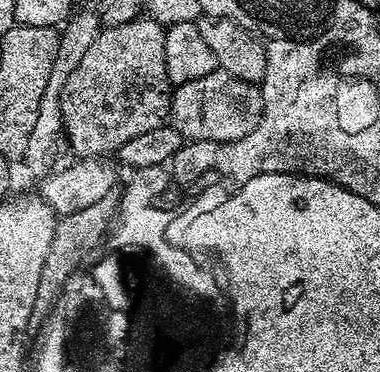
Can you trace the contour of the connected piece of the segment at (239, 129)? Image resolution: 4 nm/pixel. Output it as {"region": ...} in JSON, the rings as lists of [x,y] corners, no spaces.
{"region":[[[222,70],[205,74],[205,78],[197,78],[193,82],[178,85],[171,98],[170,123],[187,142],[196,140],[218,144],[237,142],[253,134],[262,118],[262,91],[256,85],[241,78],[233,78],[233,74]]]}

